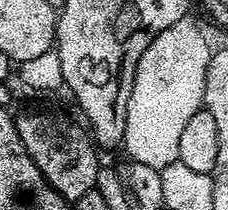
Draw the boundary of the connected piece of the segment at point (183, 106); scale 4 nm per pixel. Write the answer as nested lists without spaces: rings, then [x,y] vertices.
[[[192,18],[166,26],[166,30],[146,46],[142,58],[138,58],[122,141],[122,148],[132,155],[135,163],[162,169],[179,161],[178,138],[182,138],[186,122],[204,108],[206,70],[212,53],[205,29],[199,28]]]

